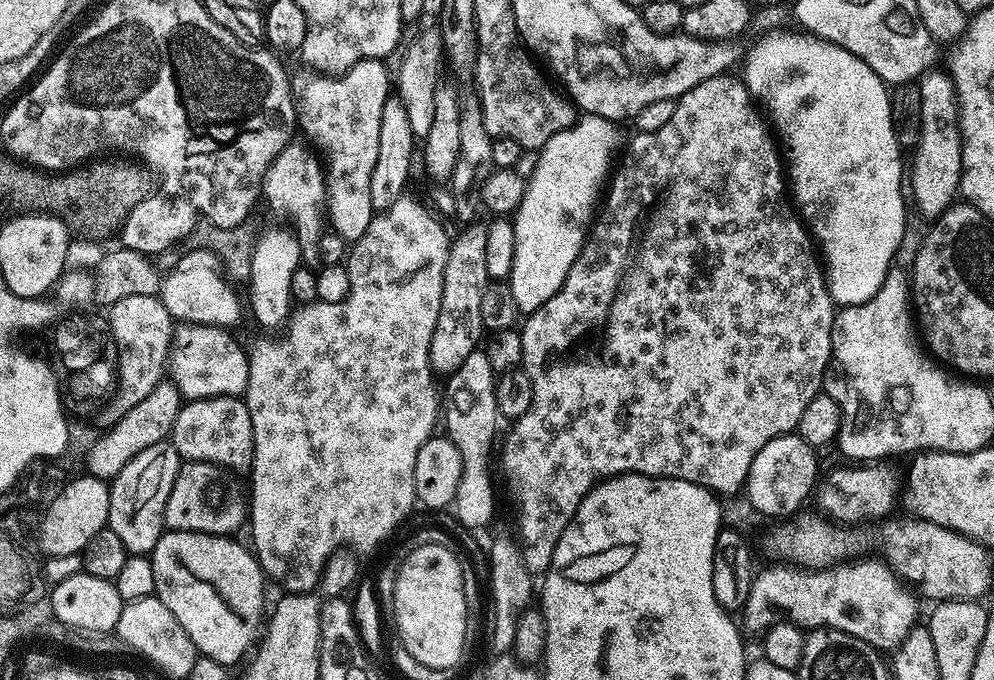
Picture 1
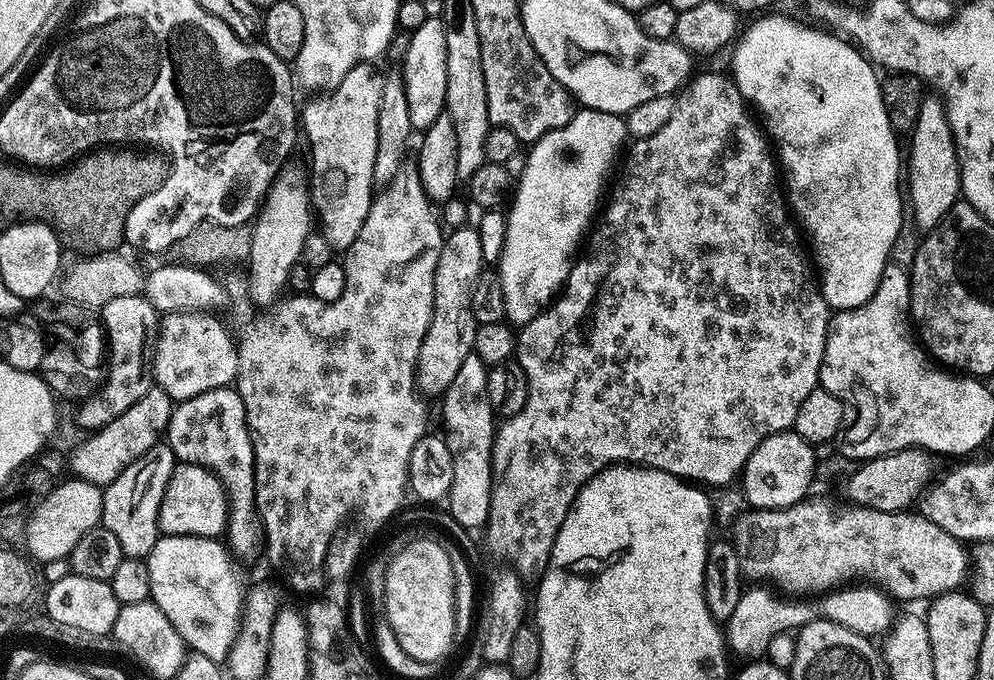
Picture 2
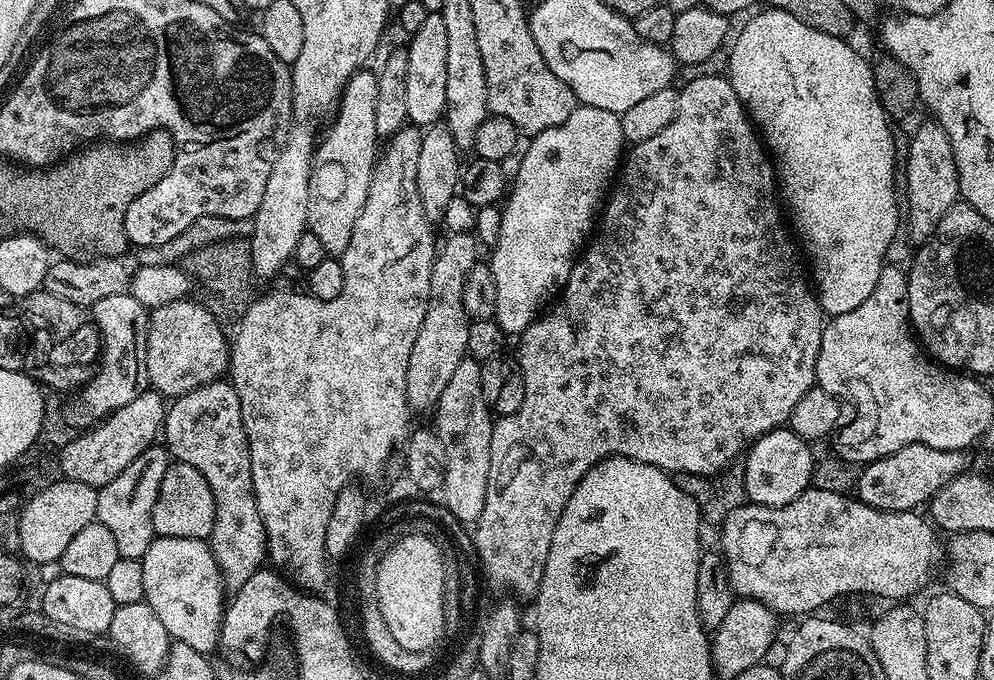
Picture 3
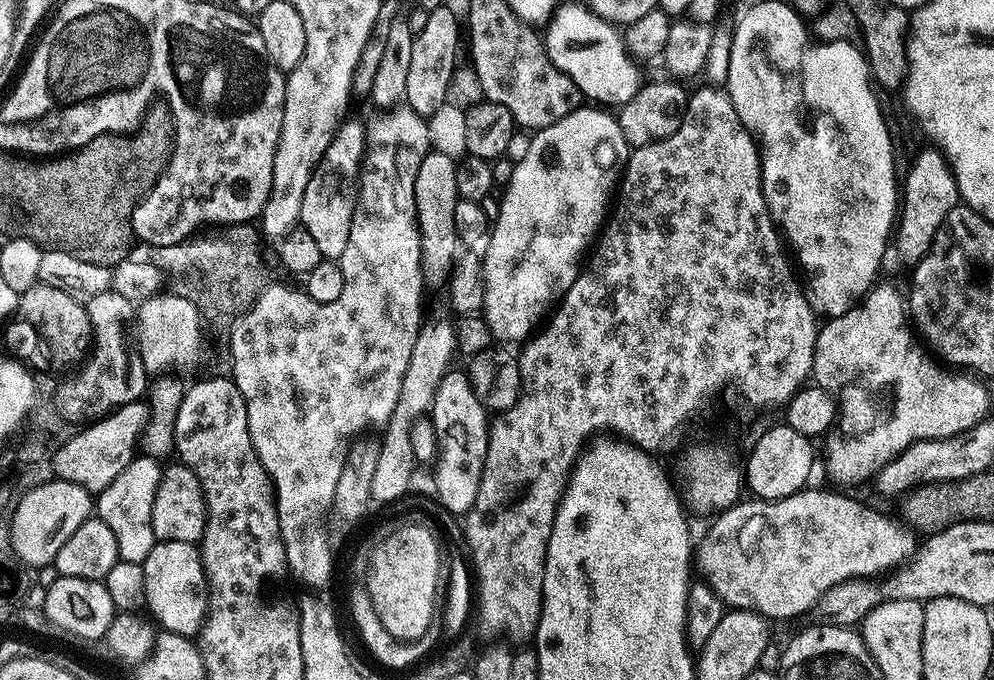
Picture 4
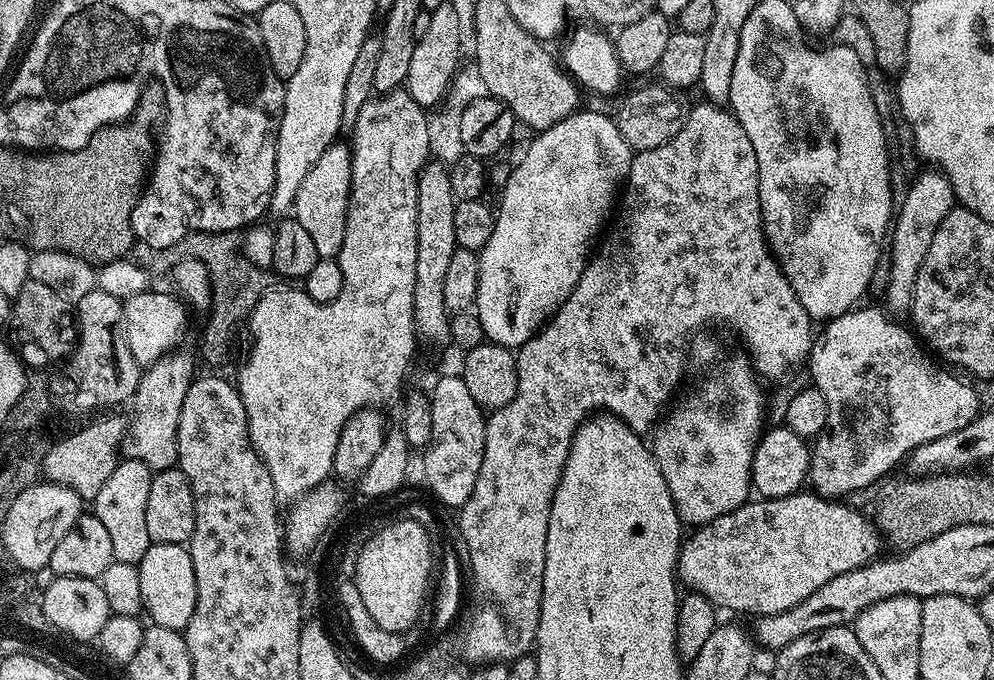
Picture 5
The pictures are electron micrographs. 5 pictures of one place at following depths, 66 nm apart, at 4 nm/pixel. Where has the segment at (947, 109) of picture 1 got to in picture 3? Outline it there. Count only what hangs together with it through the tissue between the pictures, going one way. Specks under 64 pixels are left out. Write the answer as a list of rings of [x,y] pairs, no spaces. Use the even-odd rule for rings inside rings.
[[[935,122],[924,124],[908,144],[908,165],[903,165],[902,180],[908,183],[908,229],[906,235],[913,245],[924,244],[934,234],[942,214],[957,203],[960,196],[960,179],[956,173],[954,154],[946,130]]]

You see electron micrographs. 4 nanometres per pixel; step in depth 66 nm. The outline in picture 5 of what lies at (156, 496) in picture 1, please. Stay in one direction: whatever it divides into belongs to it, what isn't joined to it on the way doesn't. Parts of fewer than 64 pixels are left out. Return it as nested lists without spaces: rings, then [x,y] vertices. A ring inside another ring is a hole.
[[[124,458],[117,464],[114,474],[106,478],[102,490],[98,490],[94,515],[110,533],[113,560],[139,565],[142,554],[146,554],[150,543],[146,534],[146,498],[150,495],[152,474],[152,469],[147,468],[142,461]]]

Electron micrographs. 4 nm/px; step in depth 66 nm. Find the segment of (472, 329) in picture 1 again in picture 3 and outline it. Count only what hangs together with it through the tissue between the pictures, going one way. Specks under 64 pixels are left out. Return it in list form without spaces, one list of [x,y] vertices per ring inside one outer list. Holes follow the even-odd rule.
[[[471,231],[448,232],[436,250],[436,261],[430,270],[430,298],[426,306],[426,318],[422,318],[422,330],[414,338],[414,350],[410,350],[410,366],[406,366],[406,398],[413,413],[435,409],[442,398],[442,390],[450,383],[458,362],[468,356],[470,319],[463,306],[463,291],[467,276],[478,263],[478,241]]]

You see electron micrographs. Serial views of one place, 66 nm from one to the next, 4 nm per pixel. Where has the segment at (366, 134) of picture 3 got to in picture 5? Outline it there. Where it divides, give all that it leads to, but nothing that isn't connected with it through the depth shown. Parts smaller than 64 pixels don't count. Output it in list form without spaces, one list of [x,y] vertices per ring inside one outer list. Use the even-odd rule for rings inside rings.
[[[337,142],[328,147],[310,166],[310,174],[302,178],[302,186],[298,186],[298,198],[292,204],[294,219],[305,228],[306,234],[314,242],[314,250],[318,250],[321,258],[339,257],[342,250],[342,238],[346,238],[346,214],[348,213],[348,203],[350,202],[350,190],[352,189],[352,149],[347,143]]]

